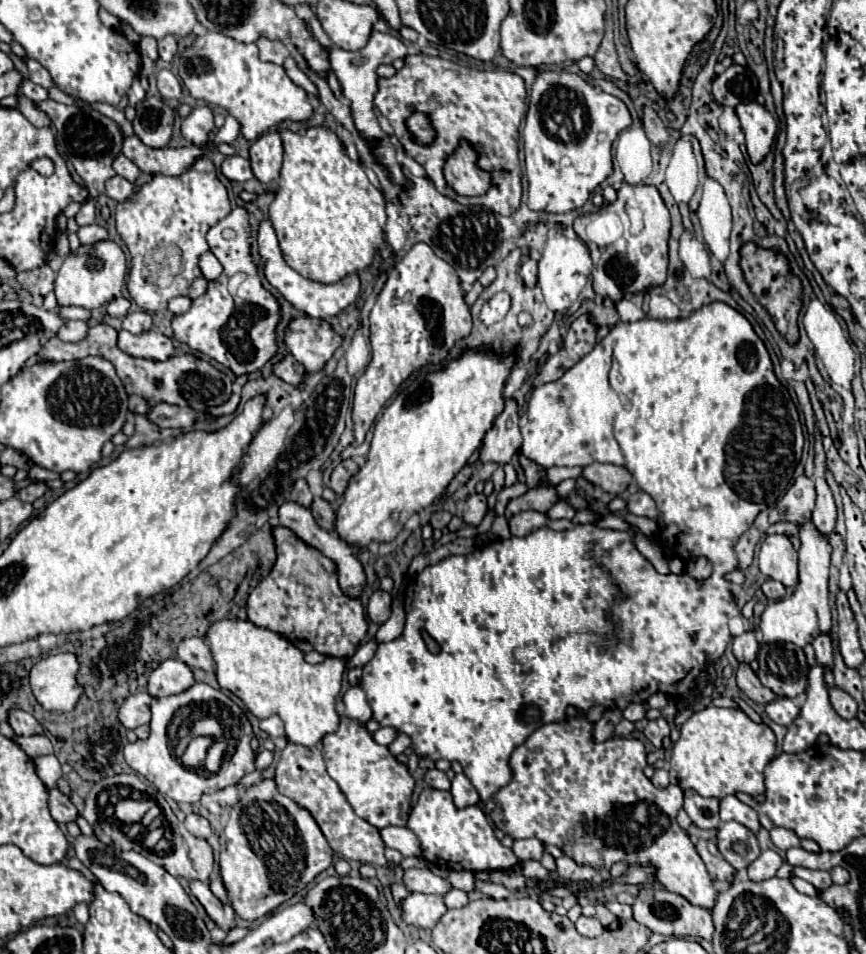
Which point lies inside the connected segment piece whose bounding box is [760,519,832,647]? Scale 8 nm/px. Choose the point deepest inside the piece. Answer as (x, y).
(798, 619)

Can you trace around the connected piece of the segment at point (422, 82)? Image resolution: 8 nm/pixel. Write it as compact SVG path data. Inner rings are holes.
M408 55L404 67L390 79L378 81L378 93L374 105L390 121L404 151L424 167L426 177L436 189L462 203L482 205L498 215L512 215L520 207L522 185L520 185L520 161L518 161L519 128L526 115L526 87L524 79L510 71L478 71L462 67L458 63L428 57ZM412 113L424 113L436 127L432 143L420 145L414 141L406 127L406 119ZM460 141L468 141L478 151L478 167L488 171L492 177L490 189L480 197L462 197L444 181L442 167L446 159L458 149Z

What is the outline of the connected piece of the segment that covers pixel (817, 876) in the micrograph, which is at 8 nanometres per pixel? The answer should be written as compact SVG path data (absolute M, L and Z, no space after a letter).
M794 867L794 875L812 883L818 891L824 891L826 887L832 885L830 875L826 871L812 871L812 869L806 869L806 867Z

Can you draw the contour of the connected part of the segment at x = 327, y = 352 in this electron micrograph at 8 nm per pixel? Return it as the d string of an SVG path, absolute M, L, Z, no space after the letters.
M298 317L288 325L286 347L308 373L322 371L334 351L342 345L342 337L328 325L312 317Z

